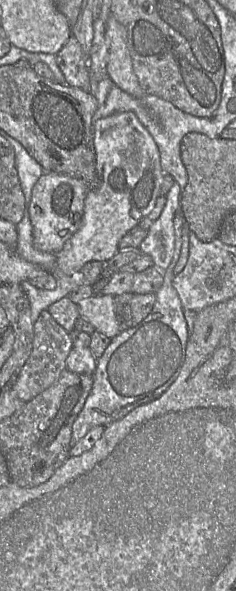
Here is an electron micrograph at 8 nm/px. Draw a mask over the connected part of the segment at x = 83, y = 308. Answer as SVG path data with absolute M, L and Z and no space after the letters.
M92 295L80 301L77 308L80 317L88 321L95 331L110 339L121 332L114 311L114 296Z

